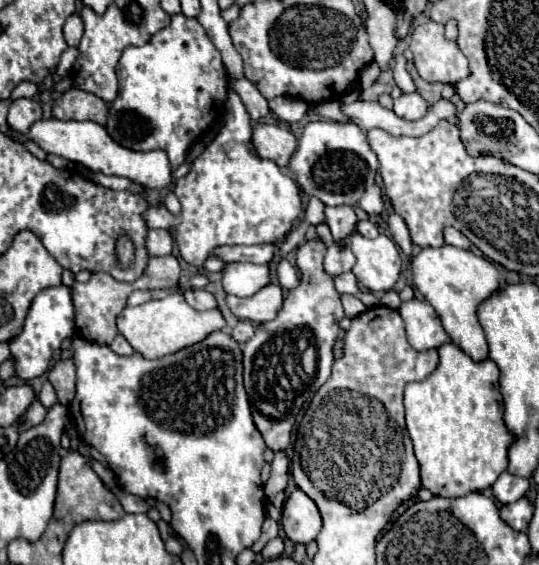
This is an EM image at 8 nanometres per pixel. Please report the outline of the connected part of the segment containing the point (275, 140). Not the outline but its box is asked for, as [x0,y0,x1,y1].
[253,123,297,169]

